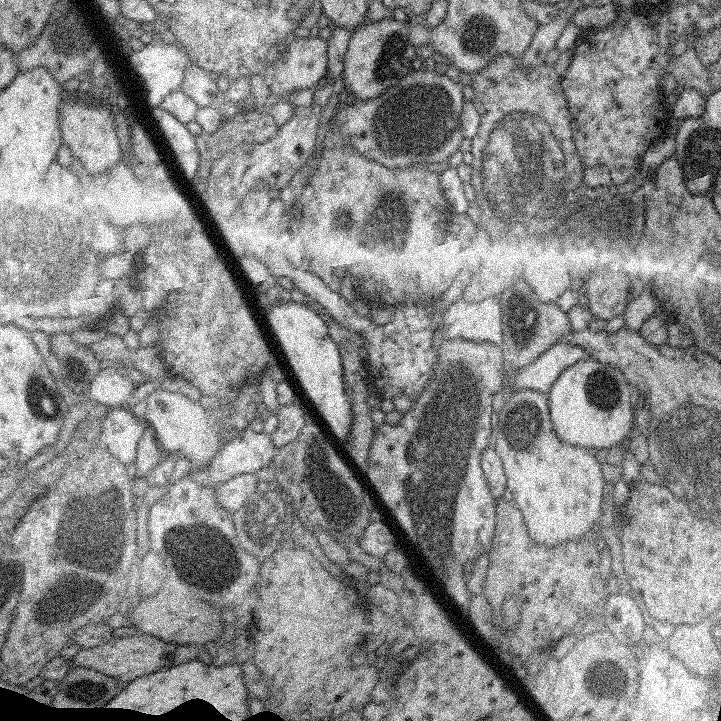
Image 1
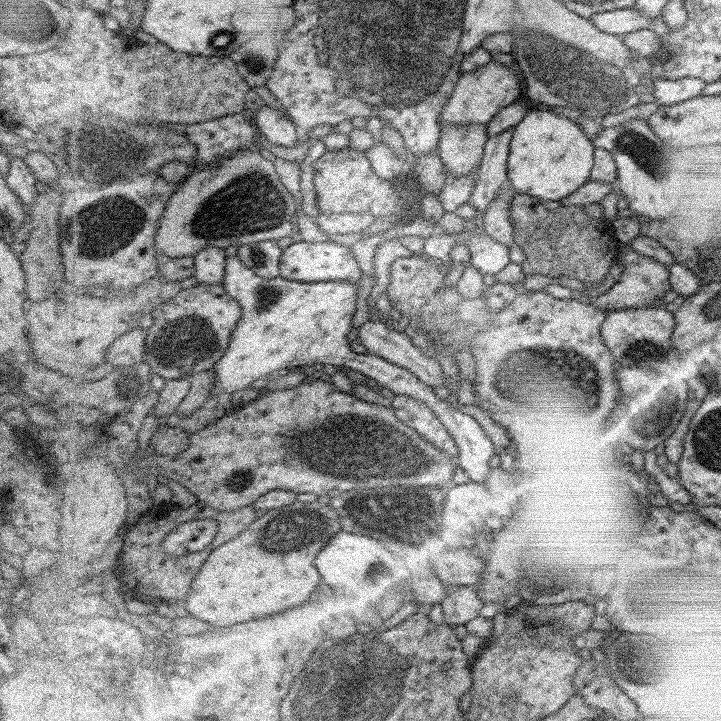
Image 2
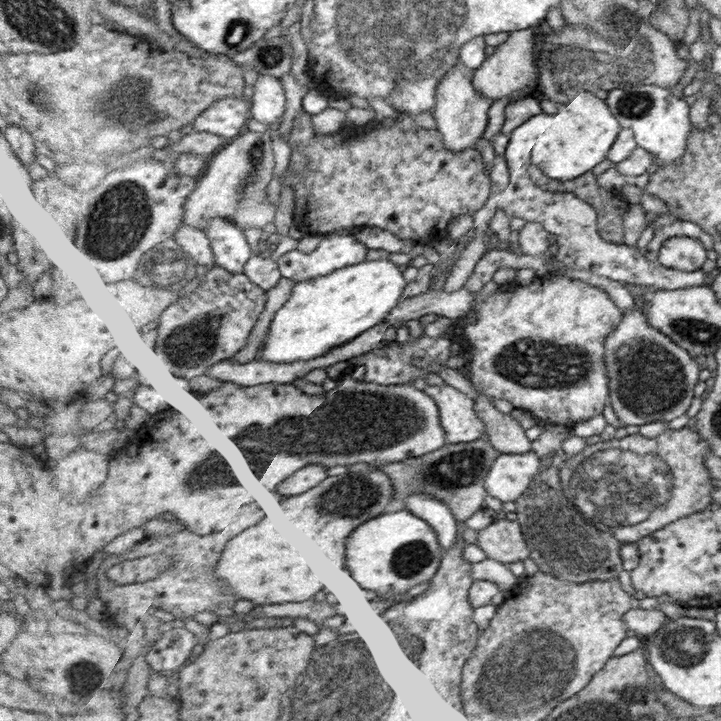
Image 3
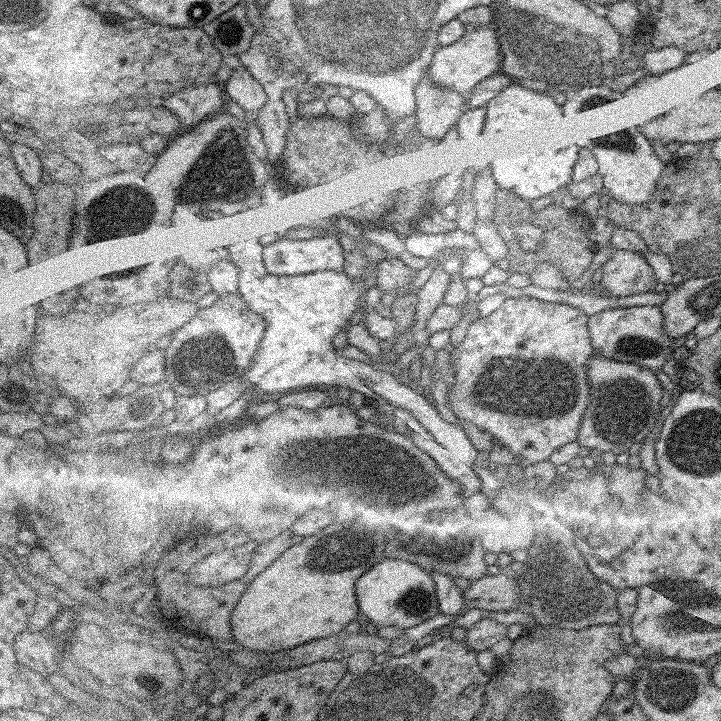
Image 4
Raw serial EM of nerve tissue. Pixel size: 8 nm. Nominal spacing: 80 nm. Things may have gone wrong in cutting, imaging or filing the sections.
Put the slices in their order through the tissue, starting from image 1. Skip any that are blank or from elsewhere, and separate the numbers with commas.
1, 3, 4, 2

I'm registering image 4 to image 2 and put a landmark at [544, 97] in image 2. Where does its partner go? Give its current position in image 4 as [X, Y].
[521, 71]

